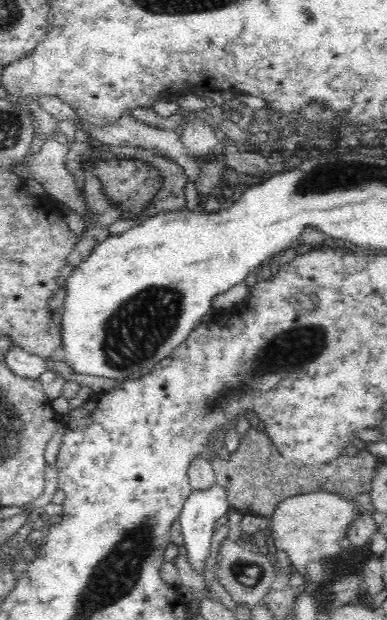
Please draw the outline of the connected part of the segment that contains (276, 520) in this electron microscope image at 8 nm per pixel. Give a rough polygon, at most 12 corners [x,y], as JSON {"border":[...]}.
{"border":[[293,493],[263,537],[284,550],[298,577],[337,557],[360,515],[354,499]]}

